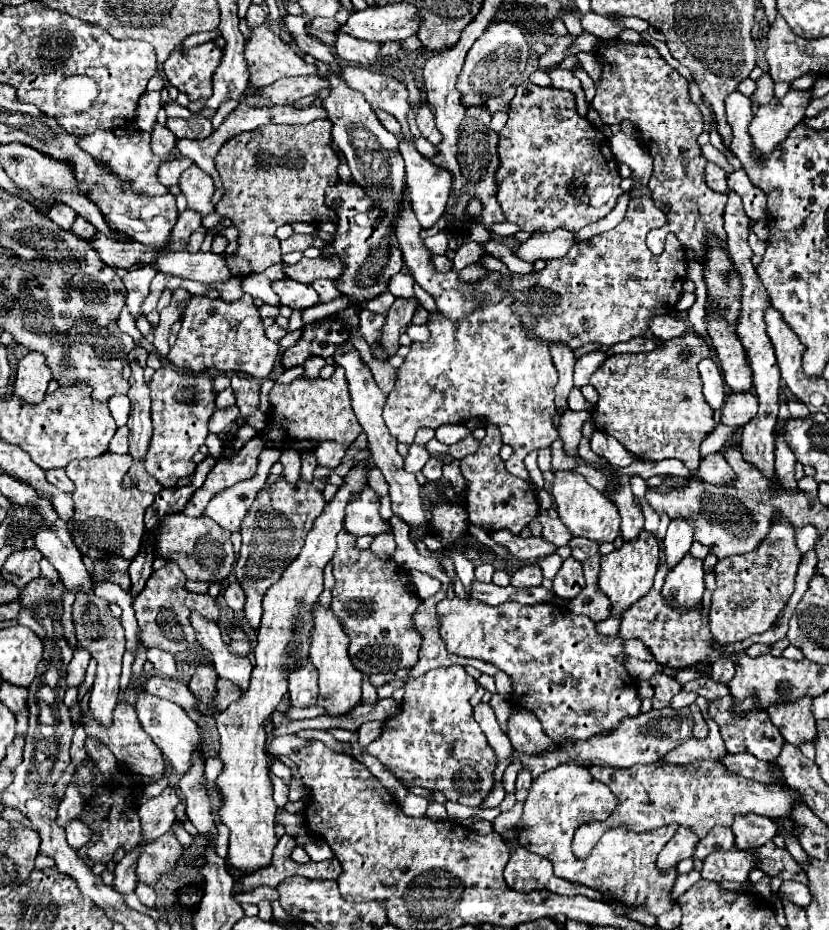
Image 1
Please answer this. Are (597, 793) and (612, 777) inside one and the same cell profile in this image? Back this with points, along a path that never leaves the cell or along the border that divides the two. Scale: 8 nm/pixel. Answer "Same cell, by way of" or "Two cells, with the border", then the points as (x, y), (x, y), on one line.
Two cells, with the border (589, 768), (592, 776), (601, 780), (611, 789), (615, 797), (617, 797), (618, 803), (607, 820), (582, 824), (574, 832), (572, 842)

